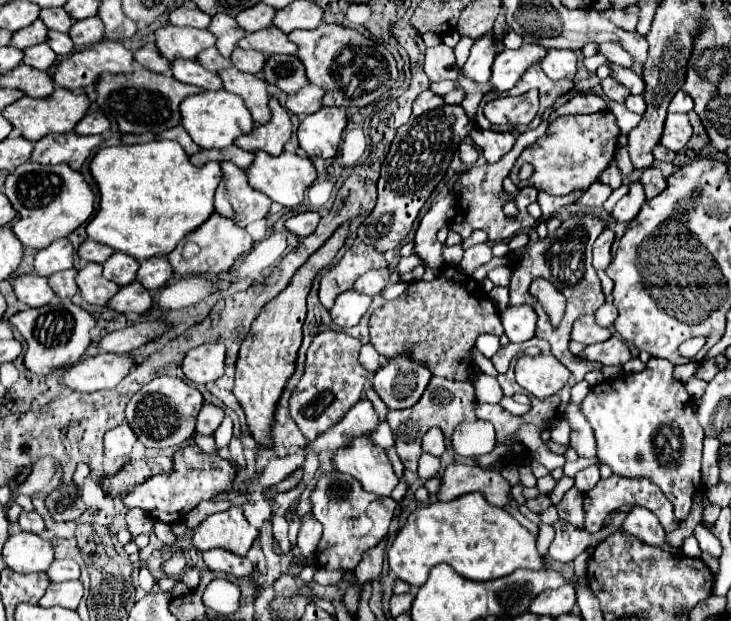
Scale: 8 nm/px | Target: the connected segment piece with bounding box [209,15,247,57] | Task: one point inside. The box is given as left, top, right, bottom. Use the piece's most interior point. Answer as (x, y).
(228, 33)

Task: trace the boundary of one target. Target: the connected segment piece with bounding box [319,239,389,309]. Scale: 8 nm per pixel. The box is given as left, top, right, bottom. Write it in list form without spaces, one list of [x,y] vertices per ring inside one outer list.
[[[357,239],[353,247],[345,251],[343,259],[323,275],[321,289],[319,289],[319,301],[327,309],[331,309],[337,295],[351,289],[357,277],[361,277],[369,269],[381,269],[387,265],[389,263],[385,261],[383,253],[375,251],[375,247],[365,245],[363,241]]]

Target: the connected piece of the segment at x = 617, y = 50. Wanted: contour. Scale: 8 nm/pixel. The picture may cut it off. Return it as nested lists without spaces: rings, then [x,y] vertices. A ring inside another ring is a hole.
[[[601,43],[599,45],[599,53],[605,55],[605,57],[607,57],[611,63],[615,63],[615,65],[623,65],[623,67],[627,67],[627,69],[633,67],[631,55],[629,55],[621,45],[617,45],[617,43]]]

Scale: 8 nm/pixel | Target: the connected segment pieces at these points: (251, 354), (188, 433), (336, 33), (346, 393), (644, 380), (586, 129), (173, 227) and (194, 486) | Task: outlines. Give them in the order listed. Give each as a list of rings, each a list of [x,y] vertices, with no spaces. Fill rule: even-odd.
[[[341,225],[339,231],[335,231],[329,237],[329,241],[319,251],[315,251],[307,259],[307,263],[293,275],[287,289],[283,289],[273,301],[269,301],[263,307],[263,311],[253,321],[251,331],[241,345],[233,393],[247,415],[249,431],[257,443],[263,443],[263,445],[271,443],[269,427],[275,413],[275,403],[281,397],[281,391],[295,369],[295,357],[301,345],[301,325],[305,319],[305,287],[311,287],[315,275],[335,259],[345,239],[347,239],[347,225]]]
[[[157,377],[137,391],[127,405],[127,423],[131,425],[137,439],[151,449],[157,447],[177,447],[189,441],[195,433],[195,417],[203,405],[203,395],[187,385],[179,377]]]
[[[321,23],[317,29],[311,31],[293,31],[289,39],[299,47],[297,57],[307,69],[307,79],[313,85],[325,89],[323,105],[341,109],[367,107],[371,103],[377,103],[399,81],[397,61],[393,53],[383,43],[363,37],[355,29]]]
[[[323,331],[313,339],[307,349],[305,373],[289,399],[291,417],[305,439],[313,441],[317,435],[331,429],[361,399],[369,371],[359,363],[359,349],[361,341],[341,331]]]
[[[651,357],[641,373],[623,373],[591,389],[581,403],[595,439],[597,457],[619,477],[653,479],[675,507],[675,517],[685,521],[693,497],[701,489],[703,427],[695,419],[695,405],[683,383],[673,377],[667,359]]]
[[[599,111],[591,115],[563,115],[557,117],[547,133],[539,137],[531,147],[527,147],[519,159],[515,161],[515,167],[509,173],[509,179],[517,187],[535,187],[537,191],[545,191],[549,195],[569,195],[575,191],[587,191],[599,177],[601,173],[609,167],[609,163],[615,157],[617,149],[617,139],[621,131],[615,123],[615,115],[611,111]],[[531,161],[535,167],[535,173],[529,181],[521,181],[519,167]]]
[[[175,141],[103,147],[91,161],[91,173],[99,185],[101,201],[97,215],[87,225],[87,235],[107,247],[113,247],[115,251],[135,257],[137,261],[145,261],[155,255],[169,255],[183,237],[199,229],[215,211],[213,195],[221,181],[219,163],[211,161],[203,167],[195,167],[191,165],[183,147],[179,147]]]
[[[185,445],[173,455],[173,469],[169,473],[161,473],[151,477],[147,483],[137,485],[131,493],[123,497],[123,503],[127,507],[139,507],[147,511],[153,519],[163,523],[177,523],[185,519],[185,515],[195,509],[201,501],[215,499],[221,493],[227,493],[233,479],[237,475],[237,469],[233,463],[221,455],[207,455],[197,445]]]

